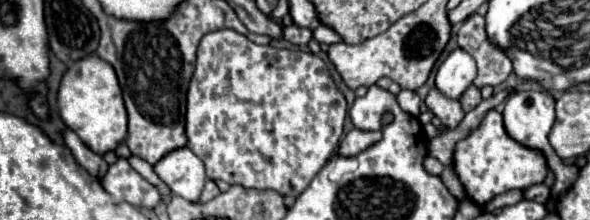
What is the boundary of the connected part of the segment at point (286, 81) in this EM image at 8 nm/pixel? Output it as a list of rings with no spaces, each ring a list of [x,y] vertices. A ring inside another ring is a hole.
[[[220,29],[214,33],[208,33],[202,37],[196,53],[196,69],[188,87],[188,109],[186,109],[186,137],[188,137],[188,149],[192,149],[206,165],[206,177],[208,179],[222,179],[230,185],[242,185],[246,189],[272,189],[280,195],[292,195],[298,197],[314,179],[314,175],[324,167],[324,163],[332,157],[342,133],[344,133],[344,119],[346,119],[346,99],[336,89],[324,61],[314,53],[302,53],[302,51],[290,51],[274,45],[256,45],[246,35],[240,35],[234,29]]]

